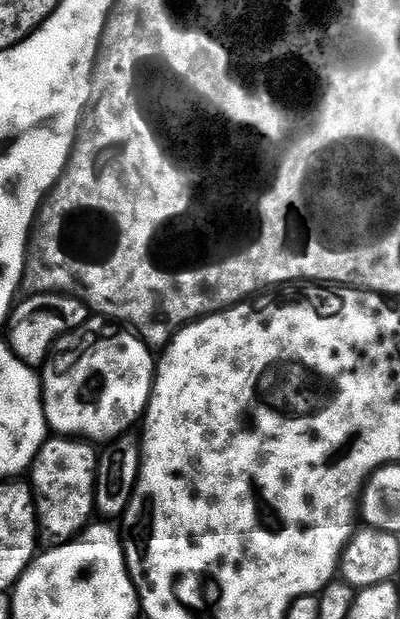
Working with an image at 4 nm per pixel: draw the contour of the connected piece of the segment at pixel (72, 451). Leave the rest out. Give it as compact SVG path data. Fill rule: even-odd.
M51 437L43 444L29 472L32 484L39 483L41 523L55 541L70 541L87 530L96 514L96 492L101 480L101 463L96 444L78 437Z

